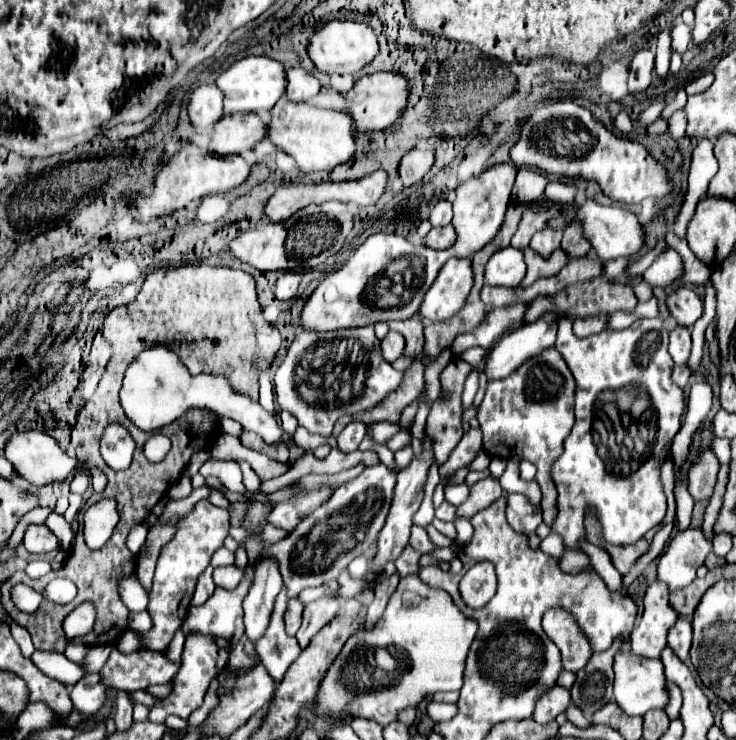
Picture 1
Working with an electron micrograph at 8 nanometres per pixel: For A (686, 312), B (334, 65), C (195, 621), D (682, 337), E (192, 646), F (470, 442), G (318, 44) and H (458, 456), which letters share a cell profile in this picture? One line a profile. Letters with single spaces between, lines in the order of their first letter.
A
B G
C
D
E
F H

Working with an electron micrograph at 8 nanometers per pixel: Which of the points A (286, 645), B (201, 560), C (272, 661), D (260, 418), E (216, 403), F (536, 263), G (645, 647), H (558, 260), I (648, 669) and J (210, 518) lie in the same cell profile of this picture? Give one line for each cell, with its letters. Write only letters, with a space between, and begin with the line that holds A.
A C
B J
D E
F H
G
I

